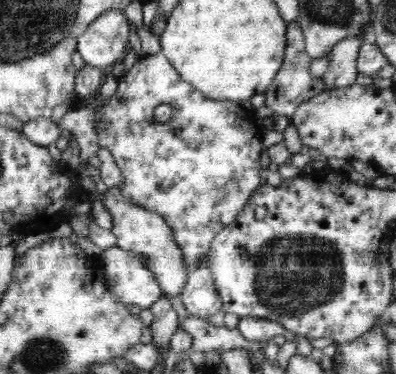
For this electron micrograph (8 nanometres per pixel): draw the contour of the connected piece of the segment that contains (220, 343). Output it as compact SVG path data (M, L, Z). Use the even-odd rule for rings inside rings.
M189 316L180 322L181 330L192 336L194 351L227 351L235 348L244 350L261 350L267 342L251 342L243 338L237 329L227 327L214 327L205 318Z

